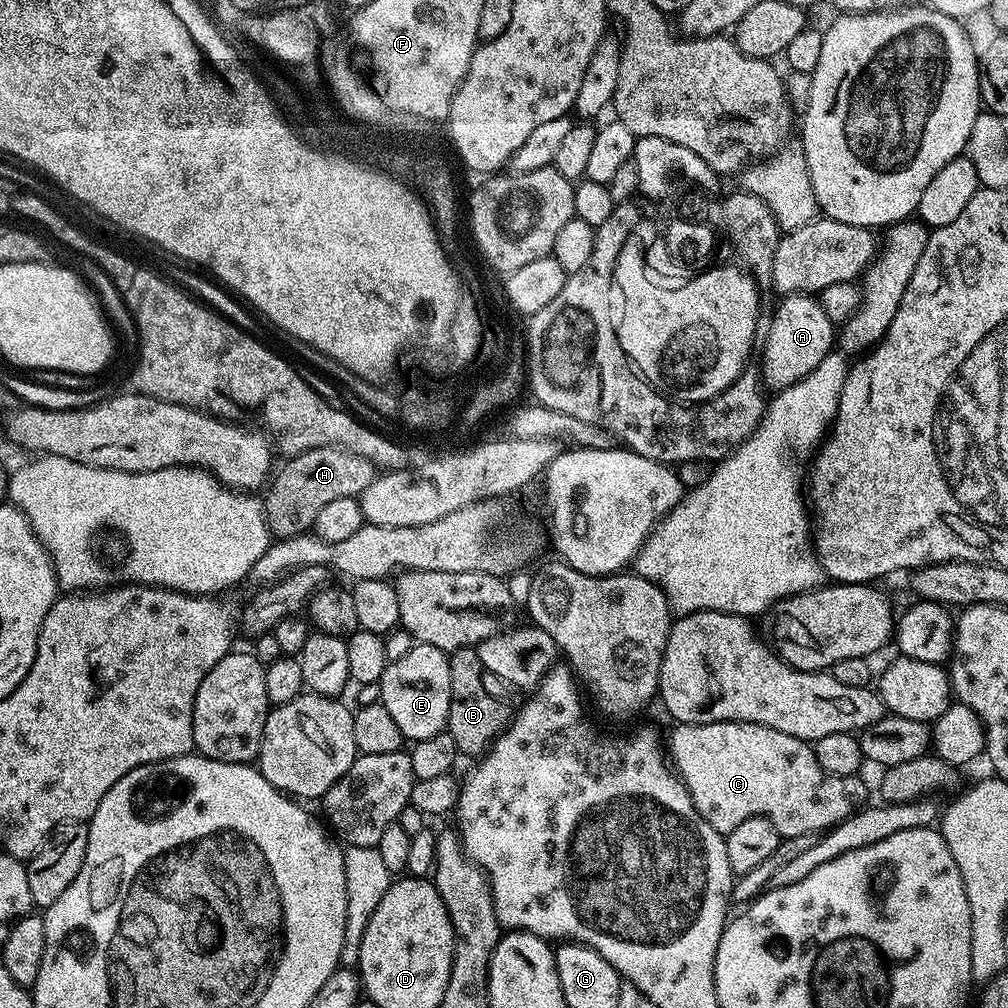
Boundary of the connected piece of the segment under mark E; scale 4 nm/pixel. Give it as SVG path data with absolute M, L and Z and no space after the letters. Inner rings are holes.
M413 643L406 654L397 660L389 660L378 685L379 703L390 710L398 730L405 741L415 742L432 738L445 731L450 710L450 666L449 653L429 644Z

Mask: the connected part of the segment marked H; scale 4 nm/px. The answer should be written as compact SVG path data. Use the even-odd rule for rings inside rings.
M312 448L309 452L285 459L283 463L280 473L267 481L262 495L264 522L267 531L271 535L273 532L276 540L307 533L318 510L322 510L326 502L334 502L334 498L343 496L356 498L374 479L373 465L353 452L338 448Z

